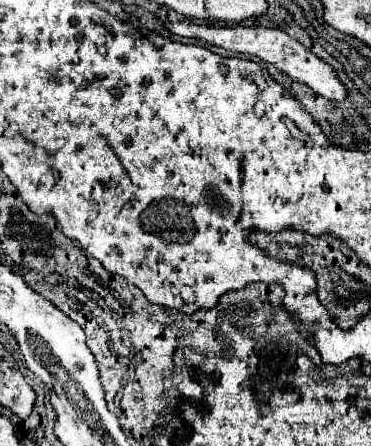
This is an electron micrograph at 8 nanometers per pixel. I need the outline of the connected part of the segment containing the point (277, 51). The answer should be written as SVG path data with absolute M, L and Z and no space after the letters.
M175 22L169 26L169 30L173 34L179 36L187 36L187 38L201 38L213 46L231 50L231 52L239 52L239 54L249 54L249 56L257 56L265 62L271 62L273 66L277 66L281 72L285 72L287 76L291 76L293 80L299 80L303 84L307 84L311 90L315 90L319 96L327 98L327 100L335 100L335 102L343 102L349 92L343 86L343 82L339 80L337 72L323 62L319 56L315 56L309 48L305 48L301 42L297 42L295 38L287 36L283 30L279 28L247 28L247 26L231 26L231 28L223 28L223 26L199 26L193 22Z

